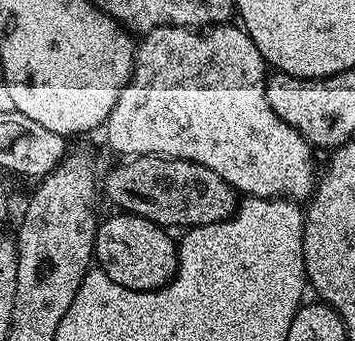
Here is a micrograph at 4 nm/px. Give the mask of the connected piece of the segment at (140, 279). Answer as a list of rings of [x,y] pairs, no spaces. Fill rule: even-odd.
[[[131,212],[112,215],[116,216],[109,220],[101,219],[96,226],[94,260],[98,267],[114,278],[118,286],[126,286],[126,290],[152,292],[163,284],[169,284],[177,269],[177,241],[171,240],[168,237],[171,235],[160,225],[141,216],[133,216]]]

